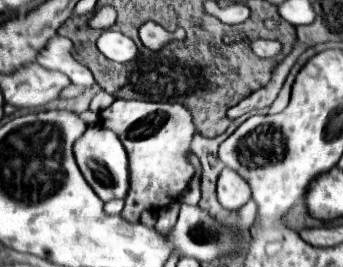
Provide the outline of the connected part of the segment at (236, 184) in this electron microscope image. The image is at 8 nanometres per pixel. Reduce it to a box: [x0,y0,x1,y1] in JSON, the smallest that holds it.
[218,168,250,210]

